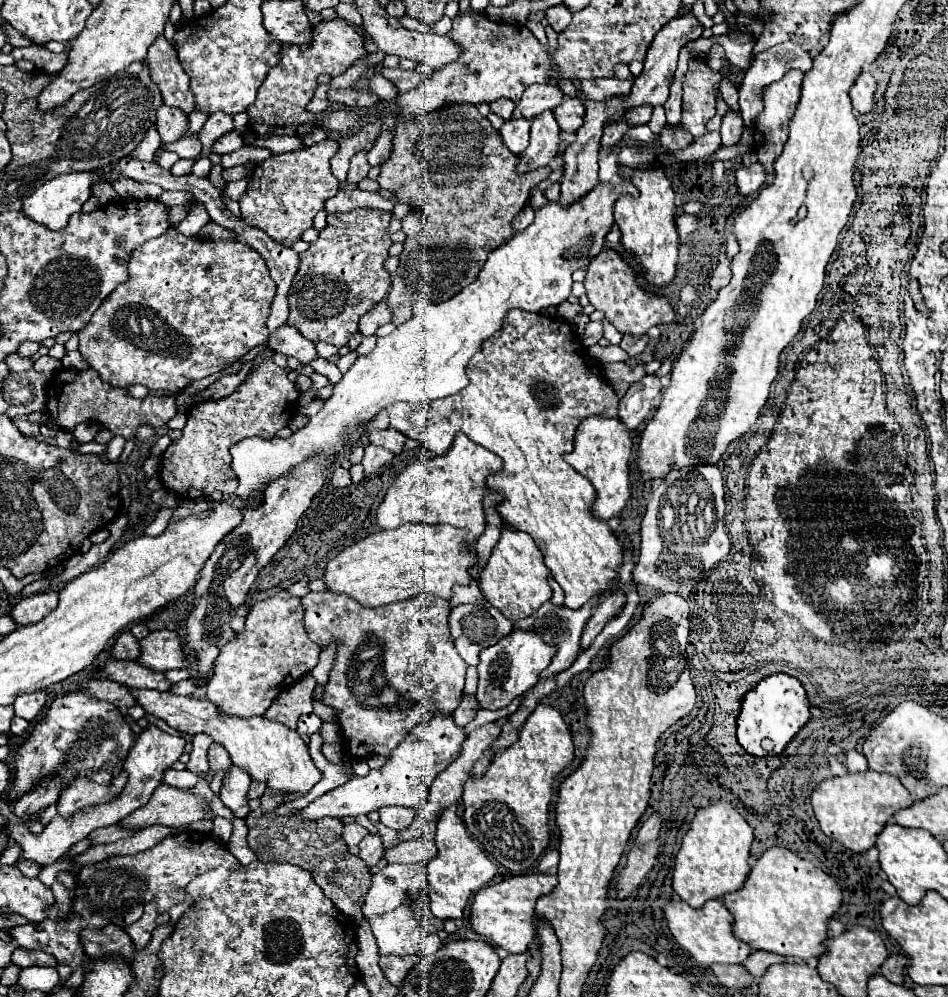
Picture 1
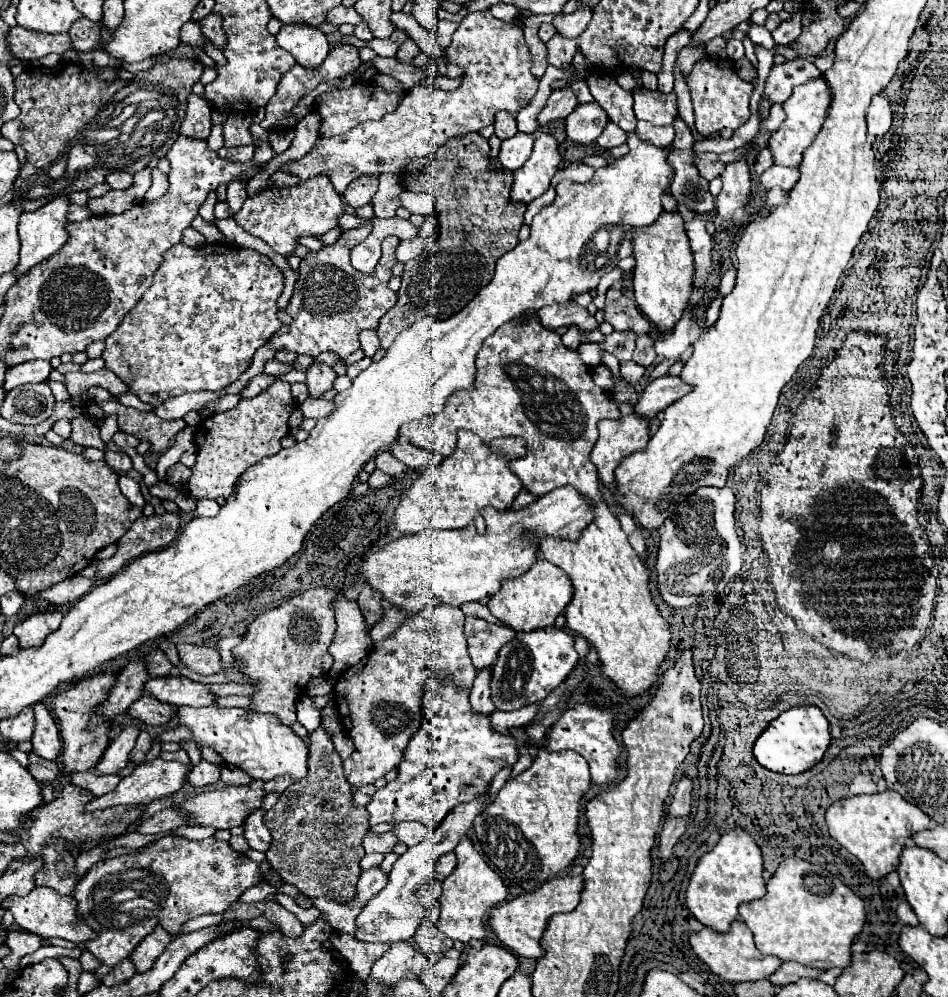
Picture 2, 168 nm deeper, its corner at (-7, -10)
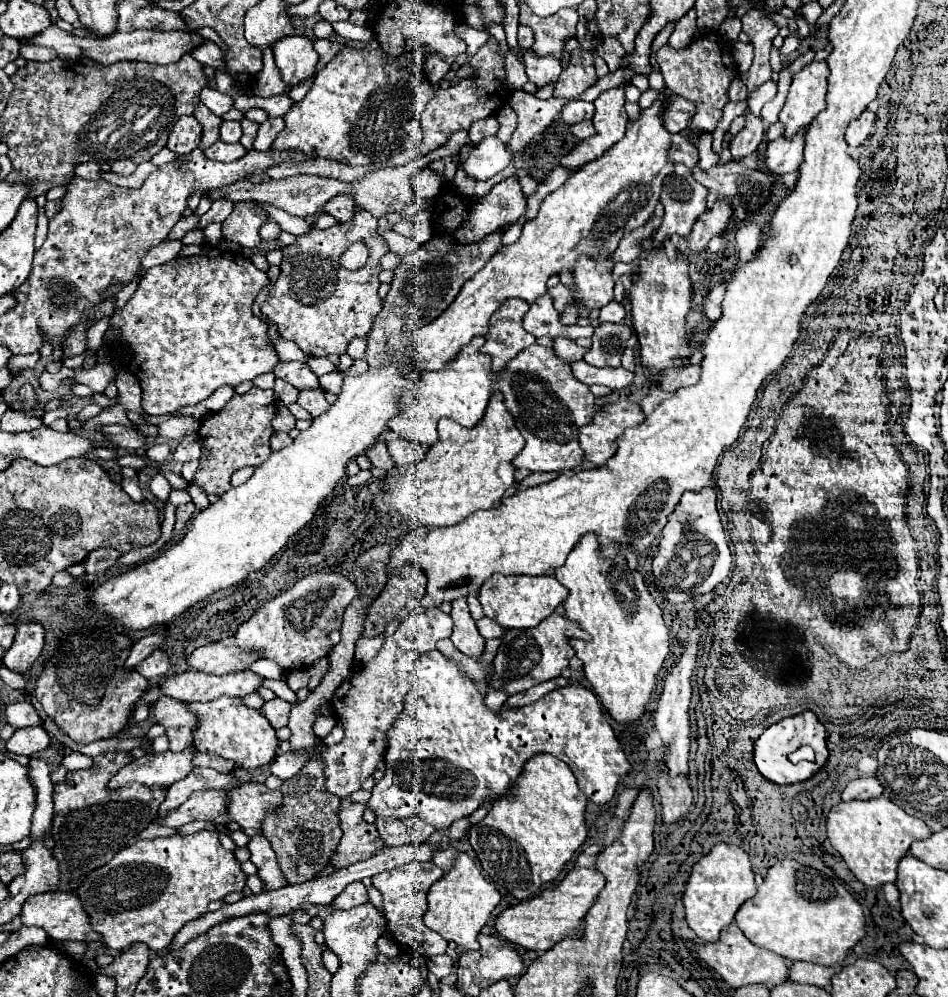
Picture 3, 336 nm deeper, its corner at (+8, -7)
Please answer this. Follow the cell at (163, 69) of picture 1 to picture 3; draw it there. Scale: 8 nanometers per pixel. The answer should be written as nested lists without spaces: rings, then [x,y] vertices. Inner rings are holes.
[[[183,115],[175,123],[175,127],[171,129],[167,147],[173,153],[183,155],[183,153],[189,153],[195,147],[199,147],[199,141],[201,141],[201,125],[199,125],[199,121],[195,117],[191,117],[191,115]]]

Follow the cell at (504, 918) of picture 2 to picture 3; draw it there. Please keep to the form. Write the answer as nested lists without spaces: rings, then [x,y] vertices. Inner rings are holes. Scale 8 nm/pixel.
[[[575,867],[561,881],[547,885],[535,897],[525,899],[501,911],[499,917],[495,919],[495,931],[499,933],[501,939],[513,945],[519,945],[523,949],[547,951],[565,935],[577,935],[581,917],[585,917],[585,913],[589,911],[589,905],[593,905],[597,893],[603,887],[603,881],[605,877],[601,877],[597,869]]]

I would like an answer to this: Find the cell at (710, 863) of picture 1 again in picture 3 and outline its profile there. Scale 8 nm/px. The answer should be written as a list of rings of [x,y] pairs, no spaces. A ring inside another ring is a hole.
[[[717,843],[711,851],[701,857],[691,871],[691,877],[685,885],[683,905],[685,905],[685,921],[703,941],[717,941],[719,931],[729,925],[747,899],[755,895],[755,879],[751,871],[749,855],[735,843]]]

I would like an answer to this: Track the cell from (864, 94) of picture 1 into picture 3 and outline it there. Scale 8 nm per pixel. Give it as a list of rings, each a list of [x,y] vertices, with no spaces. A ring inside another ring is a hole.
[[[865,109],[857,119],[853,119],[847,127],[847,133],[845,133],[845,139],[847,139],[849,147],[863,145],[863,141],[871,135],[873,123],[875,123],[875,113],[869,111],[869,109]]]

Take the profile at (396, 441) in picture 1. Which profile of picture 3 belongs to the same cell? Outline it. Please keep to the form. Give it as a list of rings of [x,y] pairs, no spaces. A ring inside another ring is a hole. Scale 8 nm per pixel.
[[[387,431],[384,436],[385,445],[393,457],[393,461],[397,465],[413,465],[413,463],[419,463],[423,457],[425,457],[425,451],[421,445],[413,443],[413,441],[405,441],[393,433]]]

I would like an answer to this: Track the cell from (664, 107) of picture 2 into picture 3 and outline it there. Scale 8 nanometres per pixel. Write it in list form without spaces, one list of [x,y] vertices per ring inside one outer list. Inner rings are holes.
[[[669,95],[661,111],[661,121],[669,133],[679,133],[687,127],[687,121],[691,115],[693,115],[693,103],[685,101],[679,95]]]

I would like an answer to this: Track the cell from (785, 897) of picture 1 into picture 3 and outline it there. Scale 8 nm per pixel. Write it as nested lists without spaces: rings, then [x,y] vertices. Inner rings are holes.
[[[783,859],[769,867],[765,881],[757,887],[757,895],[745,901],[737,911],[735,923],[743,935],[761,949],[769,949],[789,961],[809,961],[827,967],[843,963],[845,953],[865,935],[863,909],[843,887],[843,883],[837,877],[827,877],[825,873],[805,867],[793,859]]]

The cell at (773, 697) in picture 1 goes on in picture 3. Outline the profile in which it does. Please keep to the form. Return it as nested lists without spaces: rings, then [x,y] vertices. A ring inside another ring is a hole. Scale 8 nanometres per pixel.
[[[803,711],[799,715],[793,715],[793,717],[785,717],[777,723],[773,723],[771,727],[767,727],[763,731],[763,735],[753,743],[753,761],[759,769],[759,773],[773,781],[773,783],[779,783],[779,785],[789,785],[791,783],[791,761],[789,761],[789,753],[795,751],[797,747],[803,747],[803,745],[811,745],[815,755],[817,755],[817,767],[821,767],[827,759],[827,747],[825,747],[825,739],[827,739],[827,733],[825,733],[825,727],[819,723],[819,719],[815,717],[813,711]]]

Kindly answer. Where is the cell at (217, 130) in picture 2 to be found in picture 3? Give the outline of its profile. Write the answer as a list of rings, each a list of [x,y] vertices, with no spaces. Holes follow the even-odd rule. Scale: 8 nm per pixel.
[[[197,103],[195,105],[195,119],[201,123],[203,127],[203,139],[201,139],[201,149],[205,151],[211,143],[215,143],[219,139],[219,125],[221,125],[221,117],[217,117],[209,107],[205,107],[205,103]]]

